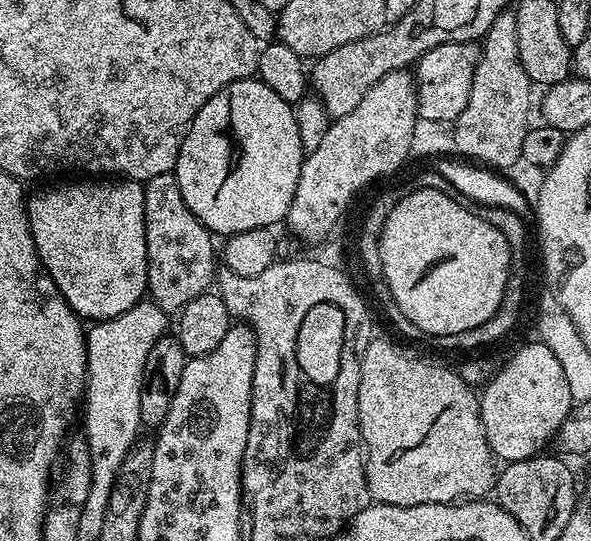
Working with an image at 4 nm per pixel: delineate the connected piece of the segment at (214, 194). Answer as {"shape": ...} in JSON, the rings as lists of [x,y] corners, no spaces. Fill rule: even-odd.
{"shape":[[[254,77],[227,85],[199,109],[181,142],[175,174],[187,209],[210,233],[228,237],[247,229],[272,228],[273,223],[288,216],[295,185],[299,185],[302,158],[294,104],[283,101],[279,93],[271,93],[265,83]]]}

